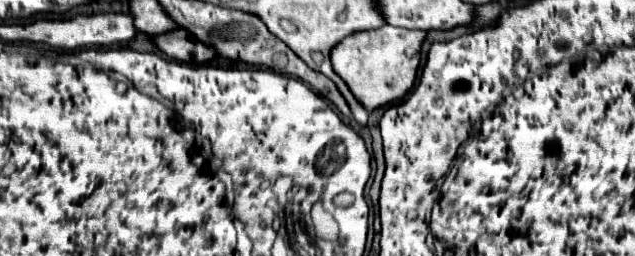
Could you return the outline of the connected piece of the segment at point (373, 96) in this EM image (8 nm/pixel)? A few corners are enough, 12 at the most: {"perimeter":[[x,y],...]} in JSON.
{"perimeter":[[383,25],[333,47],[371,113],[415,83],[423,31]]}

